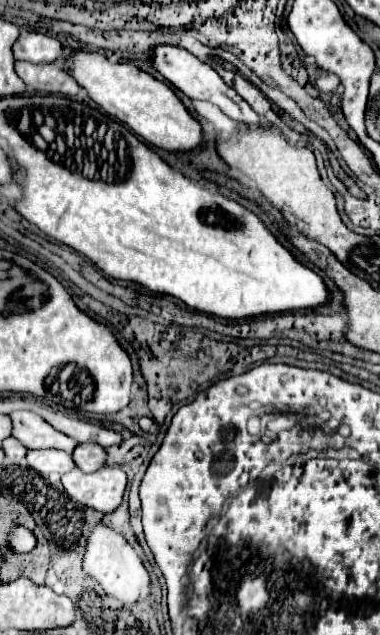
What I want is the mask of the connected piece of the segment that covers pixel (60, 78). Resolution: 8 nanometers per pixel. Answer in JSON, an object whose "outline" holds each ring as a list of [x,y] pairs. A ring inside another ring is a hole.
{"outline":[[[16,60],[16,74],[24,80],[26,88],[42,94],[62,94],[68,98],[76,98],[82,90],[74,84],[74,80],[64,74],[64,68],[54,64],[32,64],[24,60]]]}

